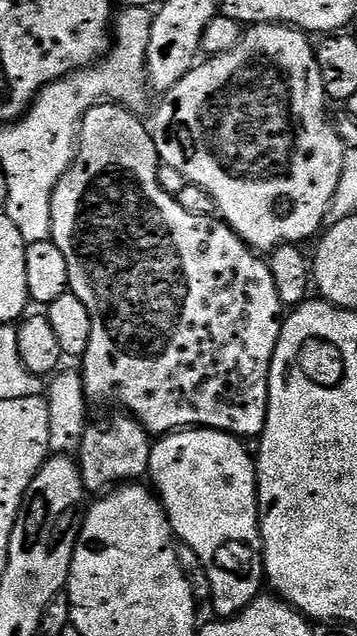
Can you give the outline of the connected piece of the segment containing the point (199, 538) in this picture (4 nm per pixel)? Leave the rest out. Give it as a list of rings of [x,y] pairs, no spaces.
[[[181,429],[159,436],[152,444],[148,475],[151,486],[164,505],[175,538],[190,545],[210,577],[210,606],[222,619],[233,619],[256,600],[266,587],[264,546],[260,536],[260,502],[256,496],[256,465],[241,440],[227,431]]]

